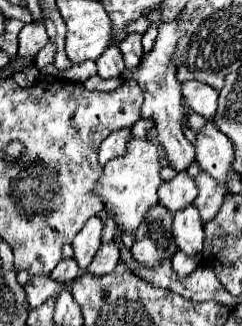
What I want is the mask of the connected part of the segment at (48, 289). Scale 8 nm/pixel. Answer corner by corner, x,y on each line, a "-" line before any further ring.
32,276
26,284
24,284
24,290
26,290
26,300
28,300
28,306
30,310
32,308
38,308
44,300
48,300
50,296
58,294
64,286
54,282
50,276

